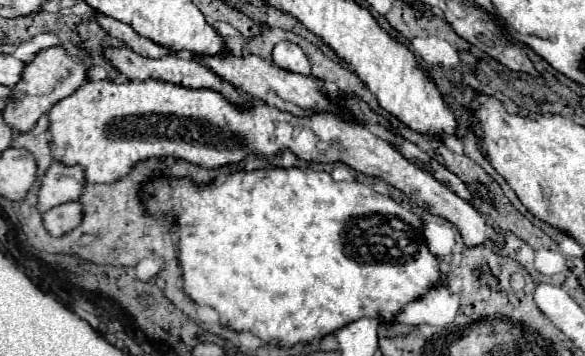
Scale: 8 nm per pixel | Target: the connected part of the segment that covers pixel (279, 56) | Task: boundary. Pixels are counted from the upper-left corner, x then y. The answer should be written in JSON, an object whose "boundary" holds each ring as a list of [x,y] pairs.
{"boundary":[[[279,43],[273,49],[273,63],[281,69],[287,69],[291,73],[299,73],[299,75],[311,75],[311,65],[305,57],[305,53],[301,51],[299,45],[295,43]]]}

